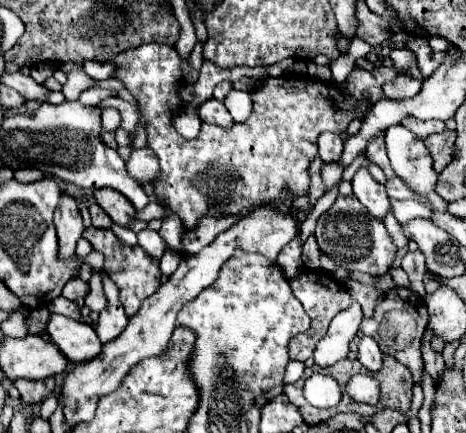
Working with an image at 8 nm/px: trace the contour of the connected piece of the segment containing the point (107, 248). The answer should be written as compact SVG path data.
M86 228L84 238L94 246L94 250L104 254L104 272L116 282L120 288L120 302L124 304L126 316L134 316L142 302L150 298L160 288L160 266L158 260L152 258L144 248L140 246L128 246L120 242L120 238L112 230L98 230L98 228Z

